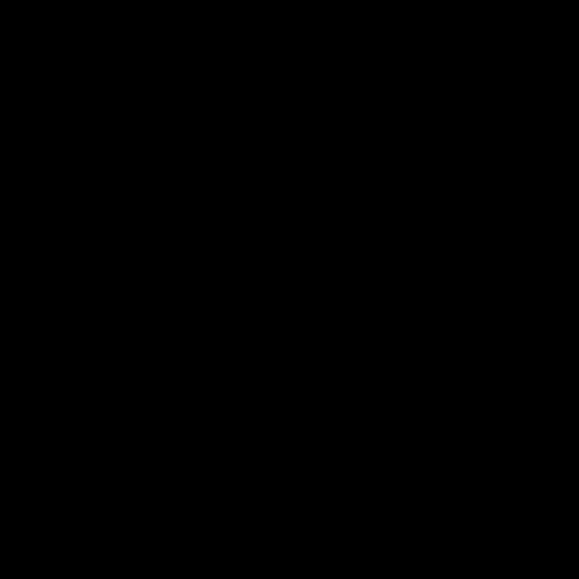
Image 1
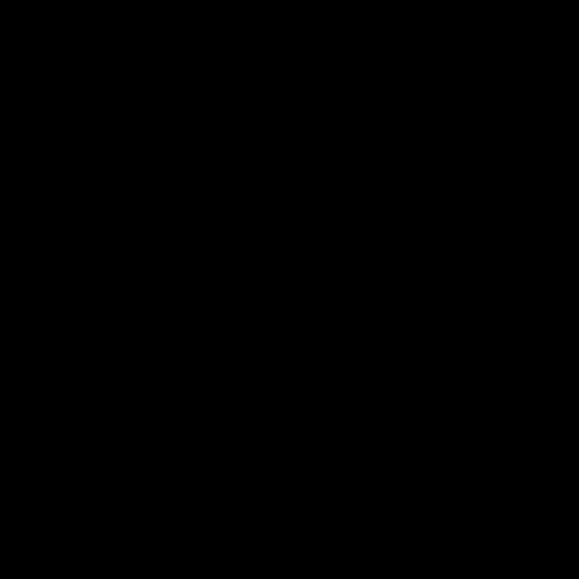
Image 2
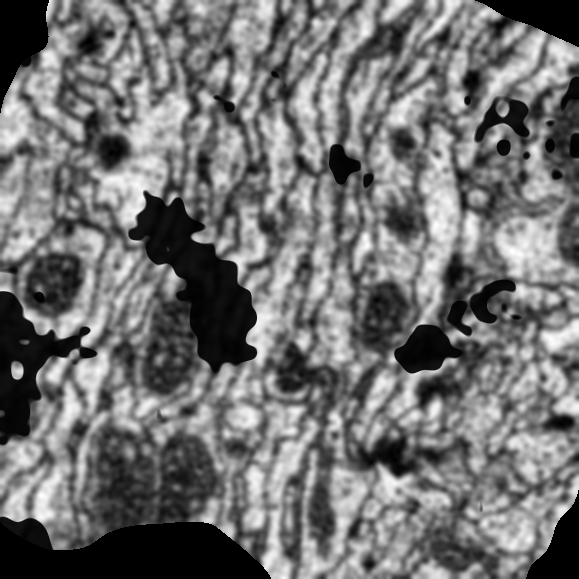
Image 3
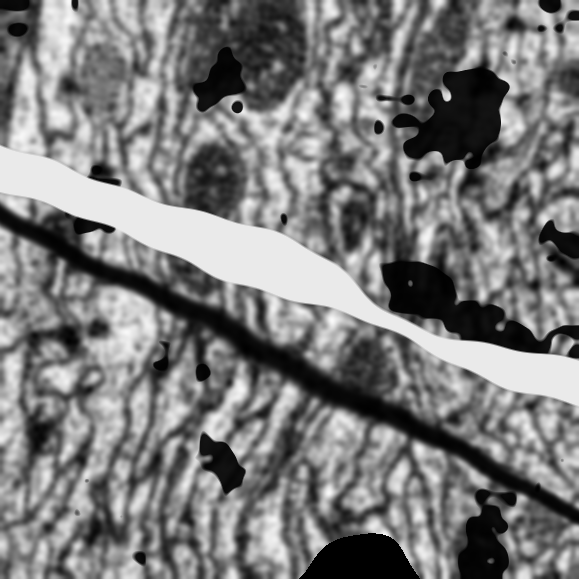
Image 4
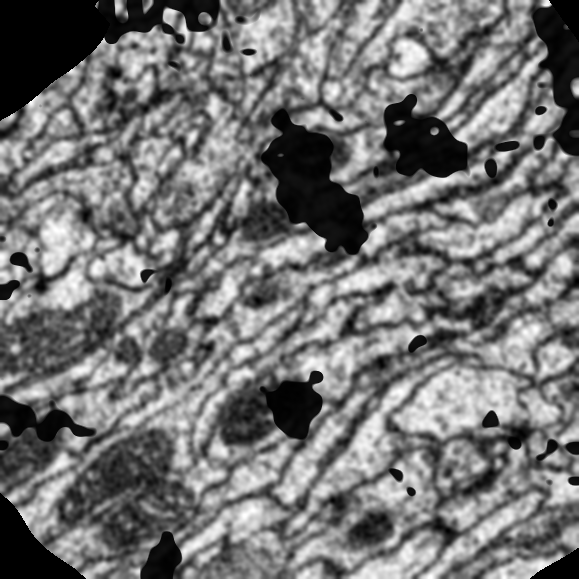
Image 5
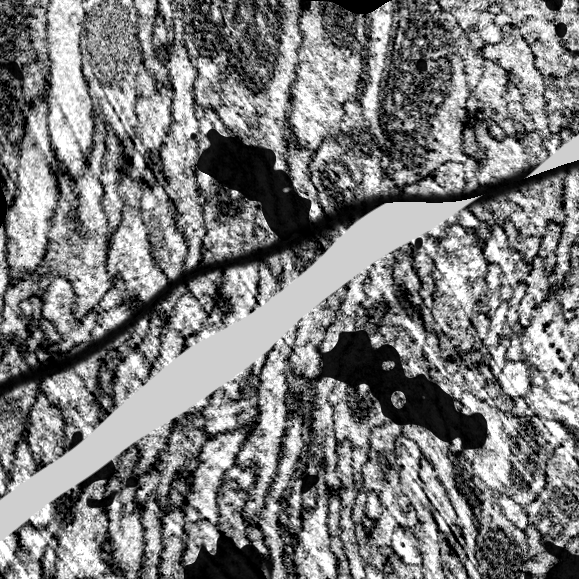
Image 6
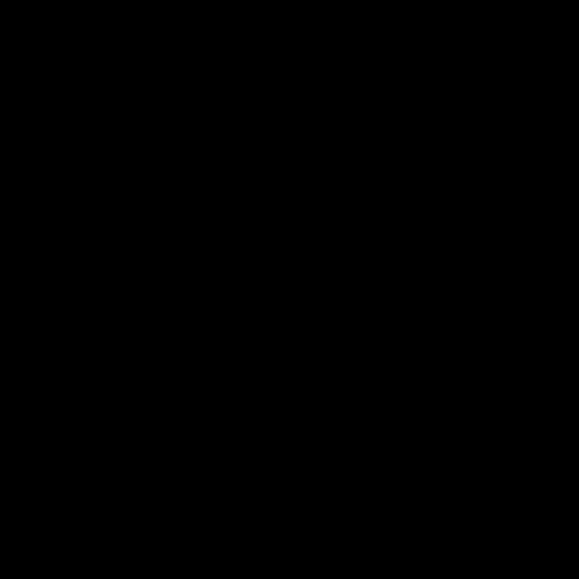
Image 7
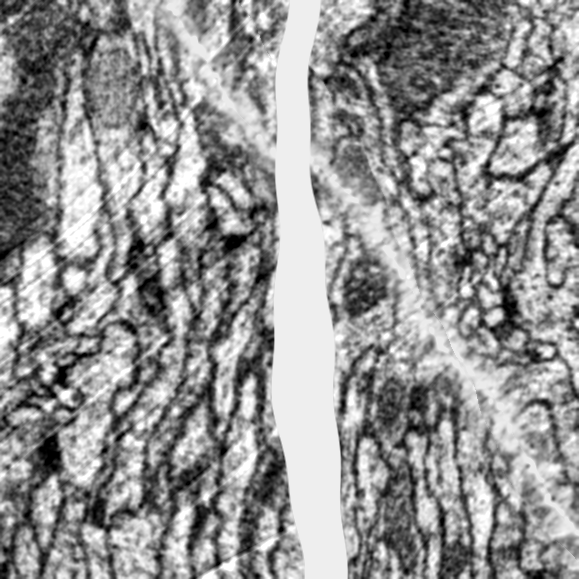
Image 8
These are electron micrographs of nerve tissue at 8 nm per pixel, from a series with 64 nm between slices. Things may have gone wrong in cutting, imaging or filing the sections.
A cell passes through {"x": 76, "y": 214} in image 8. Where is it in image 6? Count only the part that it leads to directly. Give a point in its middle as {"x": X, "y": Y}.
{"x": 70, "y": 112}

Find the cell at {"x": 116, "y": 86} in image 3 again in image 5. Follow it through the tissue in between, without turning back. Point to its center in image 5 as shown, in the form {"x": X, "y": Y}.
{"x": 554, "y": 358}

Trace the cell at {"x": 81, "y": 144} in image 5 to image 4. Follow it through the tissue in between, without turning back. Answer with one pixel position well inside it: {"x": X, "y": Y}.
{"x": 557, "y": 169}

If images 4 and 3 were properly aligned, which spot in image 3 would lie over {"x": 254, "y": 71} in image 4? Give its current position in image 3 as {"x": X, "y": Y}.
{"x": 170, "y": 460}

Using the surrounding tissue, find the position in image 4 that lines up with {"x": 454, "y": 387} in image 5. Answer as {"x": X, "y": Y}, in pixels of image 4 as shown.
{"x": 142, "y": 334}

